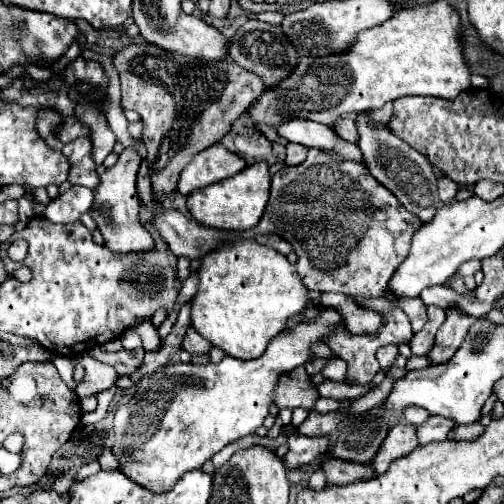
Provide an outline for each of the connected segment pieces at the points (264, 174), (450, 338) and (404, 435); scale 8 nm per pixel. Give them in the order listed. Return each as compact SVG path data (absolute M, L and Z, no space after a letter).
M266 161L248 165L236 177L228 177L228 181L208 185L208 187L192 193L188 197L188 209L190 209L192 217L206 227L214 227L214 229L222 229L222 231L254 229L260 223L266 203L270 199L270 179L272 179L270 165Z
M448 309L446 311L446 321L444 325L438 329L436 333L436 341L434 347L430 349L430 353L426 355L430 359L430 365L442 365L448 363L450 357L456 353L456 349L460 347L464 335L468 333L470 325L476 319L472 317L464 317L458 309Z
M394 425L384 439L384 445L380 447L380 453L376 453L376 461L372 461L372 467L376 473L384 473L390 463L398 457L404 457L412 453L418 447L416 441L416 427L412 425Z

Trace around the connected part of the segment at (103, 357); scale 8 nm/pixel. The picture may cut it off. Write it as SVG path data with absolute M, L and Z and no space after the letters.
M96 347L96 349L90 351L90 355L96 357L98 361L104 361L104 363L112 365L120 375L130 375L130 373L134 373L134 371L140 367L140 363L142 363L142 347L138 347L138 349L134 349L134 351L122 349L122 351L118 351L118 353L108 353L106 349Z

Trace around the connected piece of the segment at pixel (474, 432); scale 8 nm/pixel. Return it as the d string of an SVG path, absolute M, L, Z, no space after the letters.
M476 421L474 425L456 425L454 431L450 431L450 439L464 439L464 441L476 441L484 433L484 427Z

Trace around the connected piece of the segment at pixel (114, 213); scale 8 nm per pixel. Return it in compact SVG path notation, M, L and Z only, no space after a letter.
M122 151L120 159L114 167L106 169L100 175L100 183L94 189L94 203L90 209L90 217L94 219L96 227L104 235L104 245L116 253L146 253L154 249L154 239L148 229L140 221L140 199L136 193L136 173L140 167L140 157L136 151Z

